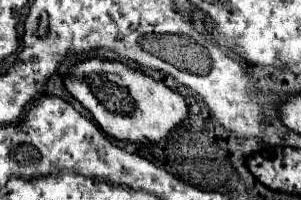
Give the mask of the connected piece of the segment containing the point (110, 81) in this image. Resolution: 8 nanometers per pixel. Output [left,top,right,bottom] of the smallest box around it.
[64,58,188,142]

